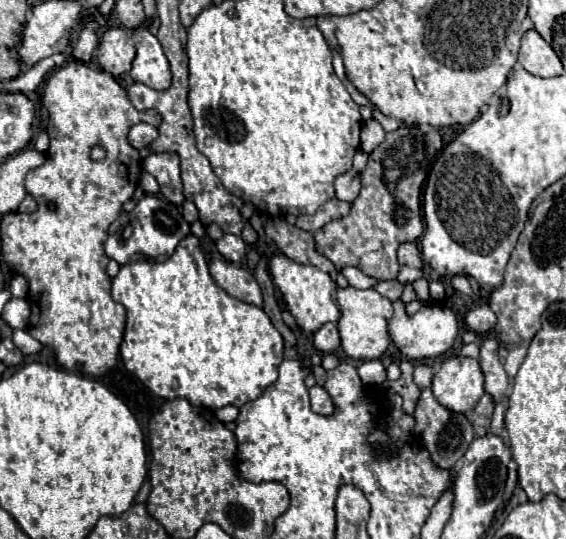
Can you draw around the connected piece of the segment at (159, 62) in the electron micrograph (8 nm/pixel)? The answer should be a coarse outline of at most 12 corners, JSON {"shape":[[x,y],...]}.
{"shape":[[135,28],[131,78],[153,90],[171,86],[159,40]]}

